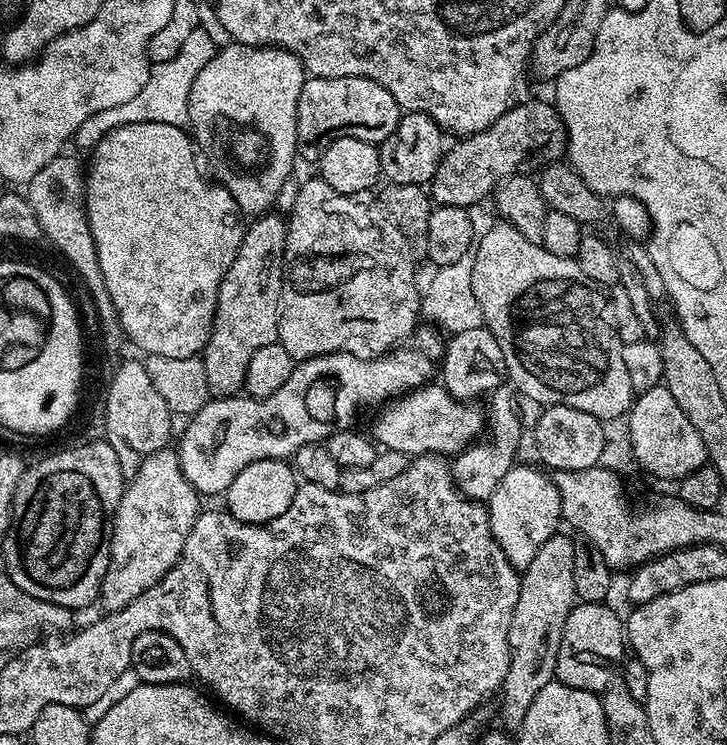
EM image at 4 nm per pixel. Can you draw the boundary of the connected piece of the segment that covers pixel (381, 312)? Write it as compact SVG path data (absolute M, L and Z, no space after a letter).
M313 178L308 180L296 192L296 201L292 204L292 213L287 213L286 223L288 233L284 243L284 289L280 291L280 321L278 322L278 343L290 354L294 362L309 360L315 356L325 356L331 352L342 352L353 347L355 340L365 340L368 343L369 353L372 356L383 356L385 352L391 352L397 344L408 339L418 327L418 321L422 316L422 292L416 289L416 264L412 246L406 242L397 228L386 223L382 215L382 209L377 197L371 191L359 192L358 194L338 194L334 186L330 186L325 180Z

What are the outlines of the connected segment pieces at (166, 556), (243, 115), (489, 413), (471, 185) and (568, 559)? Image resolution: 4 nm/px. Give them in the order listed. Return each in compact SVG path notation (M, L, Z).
M171 447L163 448L161 452L155 452L145 458L139 470L127 481L122 498L118 502L118 510L112 519L110 562L102 578L98 597L99 603L104 603L108 612L117 612L122 606L138 598L138 594L150 590L150 586L158 583L176 565L182 554L182 546L186 546L186 538L201 514L200 503L200 493L188 481L186 474L182 474L180 457Z
M228 42L199 70L190 87L187 121L190 135L199 155L203 159L205 156L213 169L220 165L220 124L224 124L224 118L240 124L252 122L252 126L260 128L270 138L274 152L272 162L260 176L240 180L230 176L230 180L223 184L226 190L230 190L241 213L267 213L271 209L268 207L279 198L292 172L292 163L298 160L296 107L305 79L304 64L285 48Z
M508 382L494 389L487 397L486 424L490 429L490 435L473 444L472 447L456 453L450 464L452 481L462 495L472 500L487 502L494 494L494 490L498 490L498 482L502 482L502 478L506 478L506 474L517 463L516 447L520 444L520 412L516 409L516 400L518 401L518 393Z
M540 100L519 104L500 115L486 130L457 139L456 145L445 151L430 181L433 205L468 209L472 204L487 201L487 196L489 199L506 178L531 173L565 155L568 135L553 105Z
M563 534L546 538L538 554L534 554L534 562L522 569L518 606L514 606L514 618L508 631L512 655L510 668L506 670L504 687L498 696L505 729L519 729L522 718L526 718L526 710L530 710L530 702L534 702L534 694L538 694L538 690L542 690L542 686L555 677L562 630L570 610L578 600L574 588L575 544L573 537Z

